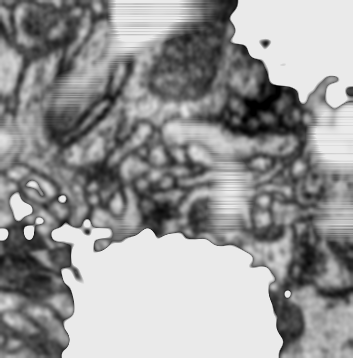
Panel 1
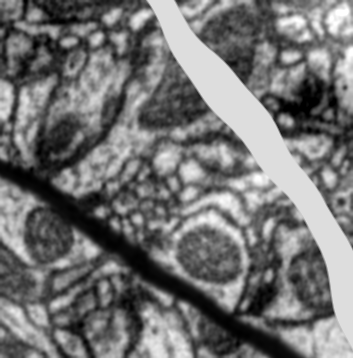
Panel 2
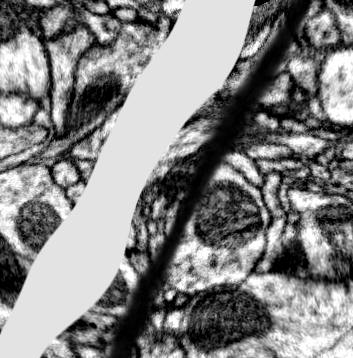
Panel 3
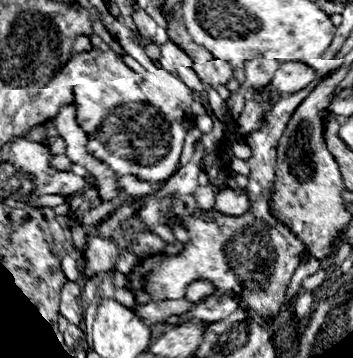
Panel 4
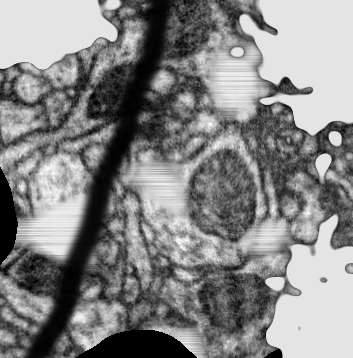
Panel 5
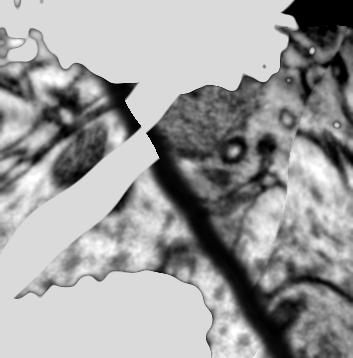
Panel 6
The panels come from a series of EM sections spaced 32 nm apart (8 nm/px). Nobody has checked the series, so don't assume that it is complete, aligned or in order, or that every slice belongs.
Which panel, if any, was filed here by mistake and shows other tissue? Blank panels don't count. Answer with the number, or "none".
6

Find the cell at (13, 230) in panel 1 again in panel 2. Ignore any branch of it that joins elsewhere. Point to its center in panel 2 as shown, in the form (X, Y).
(38, 221)

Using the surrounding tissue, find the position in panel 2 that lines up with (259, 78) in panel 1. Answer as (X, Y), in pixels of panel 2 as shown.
(296, 79)

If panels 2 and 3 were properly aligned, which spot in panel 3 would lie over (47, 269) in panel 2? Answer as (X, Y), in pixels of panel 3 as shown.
(101, 314)

